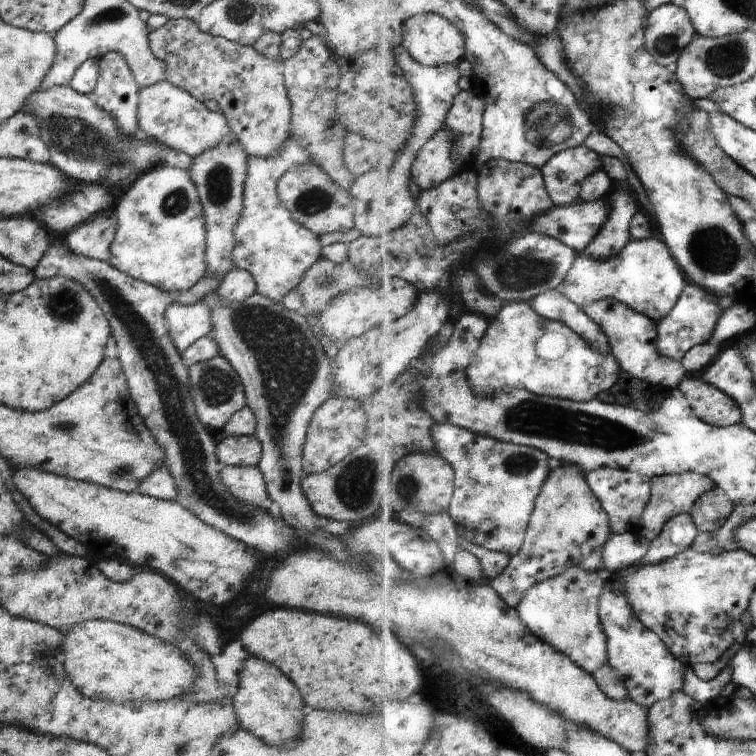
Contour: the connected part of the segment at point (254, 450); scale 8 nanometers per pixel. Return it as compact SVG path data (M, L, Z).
M254 435L218 436L215 454L224 466L257 466L261 458L261 445Z

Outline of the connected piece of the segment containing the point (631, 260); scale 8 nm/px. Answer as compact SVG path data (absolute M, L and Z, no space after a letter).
M658 238L632 239L620 253L608 259L594 259L588 252L578 252L564 290L582 308L600 300L617 299L649 315L658 324L679 304L689 282L665 242Z

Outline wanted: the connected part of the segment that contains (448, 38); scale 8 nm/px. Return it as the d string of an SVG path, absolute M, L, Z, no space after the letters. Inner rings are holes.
M423 13L410 18L405 23L402 46L414 61L428 67L456 65L464 60L467 54L467 45L462 32L448 18L435 13Z

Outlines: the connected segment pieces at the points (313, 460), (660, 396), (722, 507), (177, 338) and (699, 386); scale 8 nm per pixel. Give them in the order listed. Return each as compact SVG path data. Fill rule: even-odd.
M333 397L314 414L303 447L303 475L322 473L344 461L366 439L367 417L357 399Z
M624 371L620 382L612 390L612 404L636 408L641 412L655 412L669 400L674 388L667 385L654 385Z
M715 487L698 498L690 515L698 532L708 533L723 528L735 510L736 506L728 494L722 488Z
M202 300L194 305L173 303L165 311L165 318L173 346L180 354L200 338L212 336L211 311Z
M686 378L679 388L702 421L720 427L744 422L743 409L737 400L703 378Z

